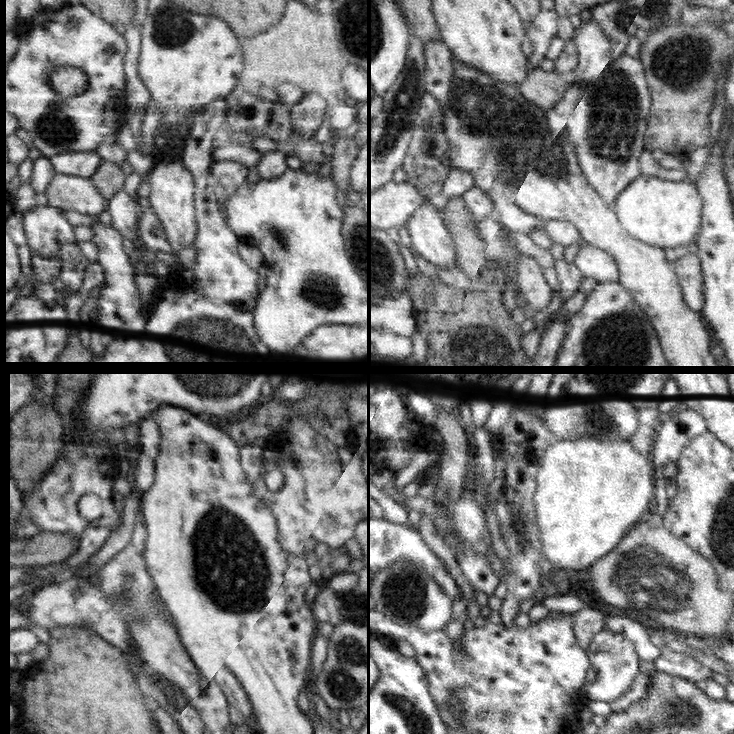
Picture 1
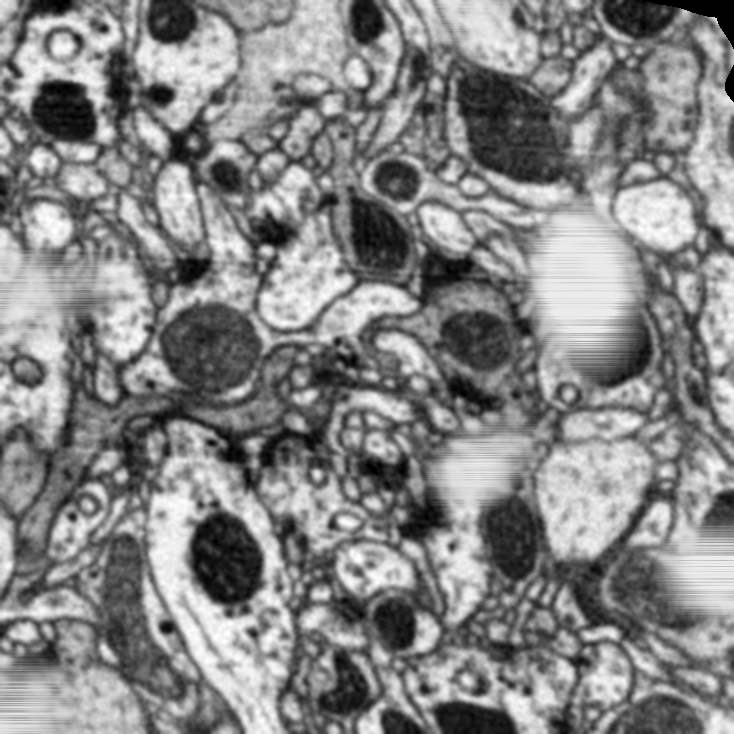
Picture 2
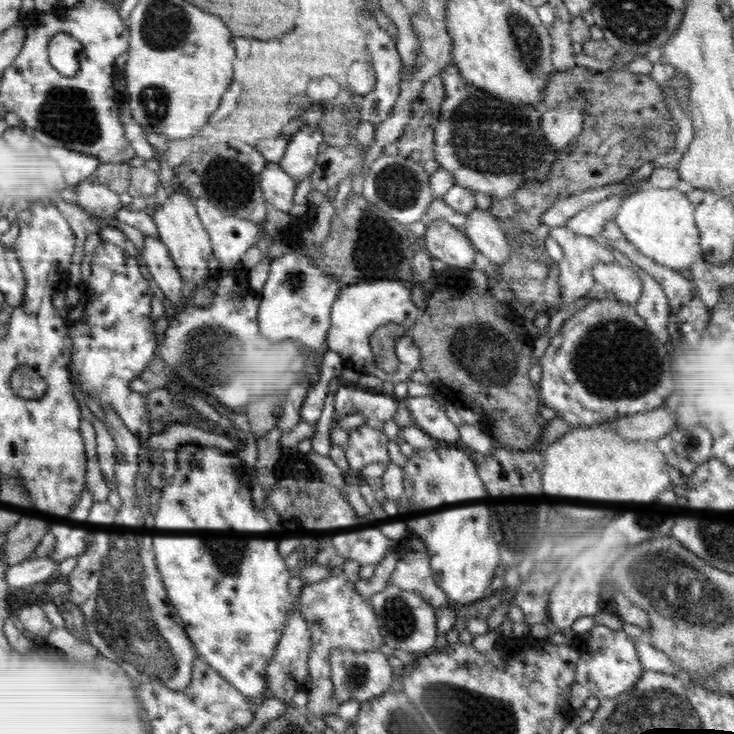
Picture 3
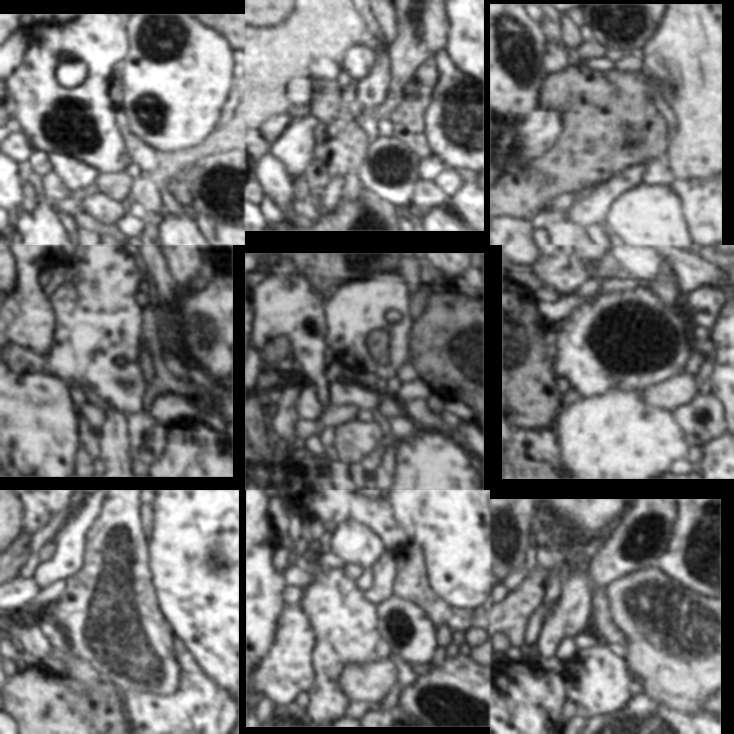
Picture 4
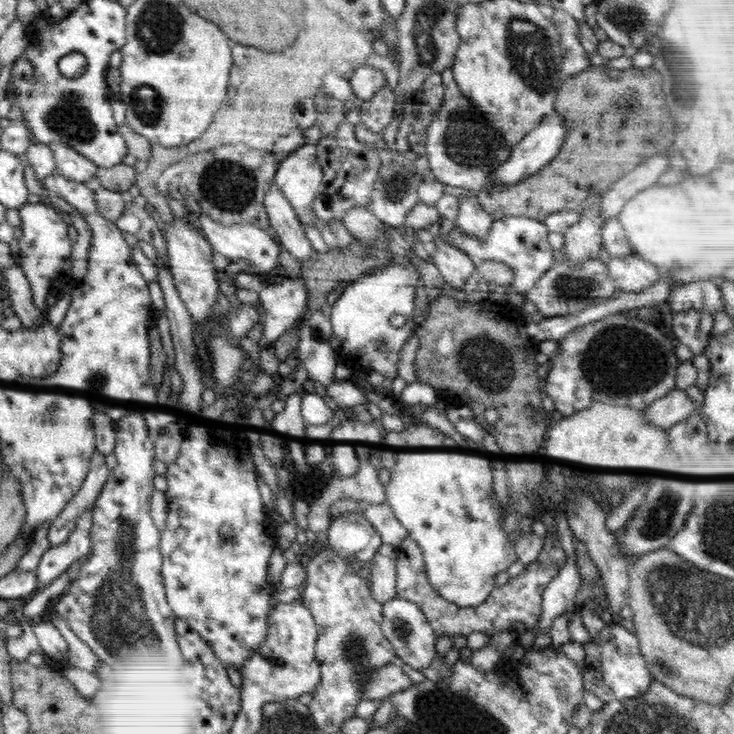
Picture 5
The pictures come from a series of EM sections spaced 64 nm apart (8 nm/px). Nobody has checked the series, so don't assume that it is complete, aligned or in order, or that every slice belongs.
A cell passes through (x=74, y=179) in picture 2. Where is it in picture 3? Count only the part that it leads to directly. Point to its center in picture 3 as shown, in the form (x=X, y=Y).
(x=96, y=199)

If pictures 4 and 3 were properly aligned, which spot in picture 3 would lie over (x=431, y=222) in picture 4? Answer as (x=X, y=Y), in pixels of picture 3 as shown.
(x=436, y=242)

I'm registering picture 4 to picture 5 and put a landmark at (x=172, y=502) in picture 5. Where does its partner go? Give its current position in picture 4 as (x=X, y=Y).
(x=163, y=516)

